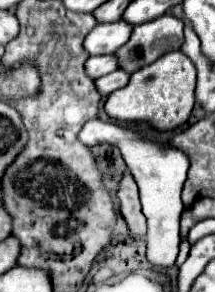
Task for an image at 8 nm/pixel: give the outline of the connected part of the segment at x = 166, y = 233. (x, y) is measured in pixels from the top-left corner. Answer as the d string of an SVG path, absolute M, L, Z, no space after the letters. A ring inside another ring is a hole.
M92 119L88 121L80 131L80 141L88 147L94 145L116 145L122 153L122 159L126 161L138 189L140 189L140 201L142 201L142 213L146 217L148 233L148 261L154 267L170 267L176 263L178 257L178 243L180 243L180 215L184 211L180 191L186 181L186 173L190 167L188 155L182 149L172 147L170 143L154 141L138 127L124 127L114 121L100 121Z

